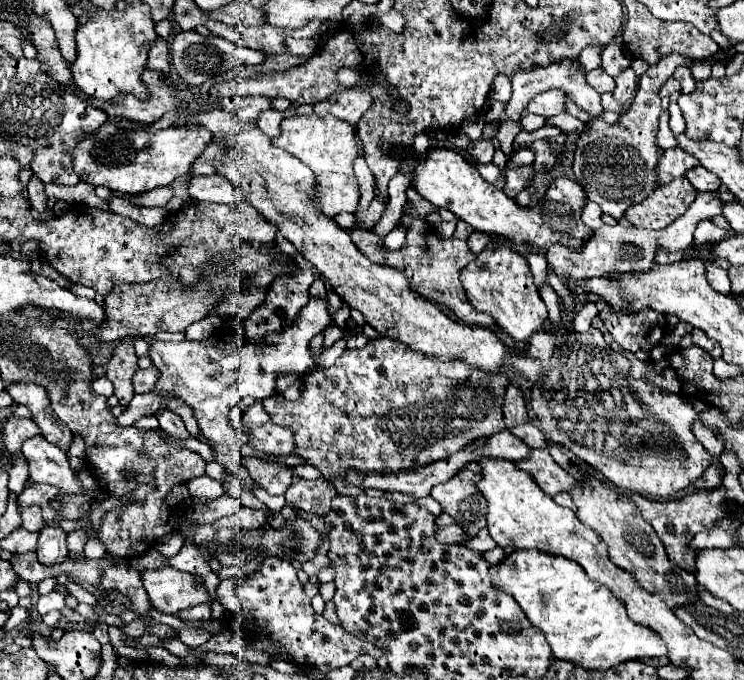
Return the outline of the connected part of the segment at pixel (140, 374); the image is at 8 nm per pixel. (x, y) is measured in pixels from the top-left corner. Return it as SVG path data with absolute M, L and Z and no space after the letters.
M154 365L150 369L138 369L134 373L134 379L132 379L134 393L148 393L148 391L152 391L154 383L158 381L158 375L160 375L160 371Z

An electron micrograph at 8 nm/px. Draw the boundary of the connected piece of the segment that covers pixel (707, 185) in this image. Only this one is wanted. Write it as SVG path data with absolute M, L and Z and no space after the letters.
M696 167L694 171L688 171L686 177L698 191L718 191L718 187L722 185L718 175L706 171L704 167Z

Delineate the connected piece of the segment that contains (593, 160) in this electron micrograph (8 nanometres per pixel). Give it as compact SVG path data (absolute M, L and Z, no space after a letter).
M666 55L666 59L660 59L656 65L650 65L648 71L640 77L638 93L628 111L620 115L614 125L608 125L602 119L592 119L588 123L590 131L578 137L572 163L574 179L586 191L588 201L600 205L600 209L614 219L622 219L628 207L642 203L650 193L654 193L654 189L658 189L656 165L662 155L662 149L656 143L658 115L662 111L658 89L668 77L672 77L678 65L690 67L692 63L698 61L686 59L682 55Z

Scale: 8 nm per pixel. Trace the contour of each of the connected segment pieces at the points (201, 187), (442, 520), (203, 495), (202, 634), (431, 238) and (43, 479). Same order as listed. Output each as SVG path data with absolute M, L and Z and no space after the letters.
M190 175L188 195L196 201L214 201L214 203L226 203L226 205L236 205L240 201L240 195L232 187L232 183L220 175L208 175L208 177Z
M442 513L436 521L436 539L442 543L466 543L468 535L462 531L462 527L458 527L458 523L454 523L454 519L446 513Z
M202 475L188 481L188 491L190 491L190 497L194 499L216 499L224 493L224 487L220 481L208 475Z
M152 609L149 616L157 622L169 625L176 629L180 640L191 648L196 648L204 644L210 639L210 637L212 637L211 633L203 629L188 627L179 617L160 613L160 611L156 609Z
M402 215L400 223L406 225L408 239L406 239L404 247L398 249L398 251L386 251L380 237L376 237L372 231L362 231L362 229L352 233L354 243L372 261L382 263L382 265L392 265L398 271L402 271L413 290L426 299L450 309L462 323L470 323L470 325L478 325L478 327L492 327L494 319L490 319L490 315L478 315L478 311L474 311L474 307L470 307L470 303L466 299L466 293L462 291L462 285L460 285L460 279L458 279L460 269L476 259L476 255L468 249L466 241L460 241L460 239L454 239L454 237L442 241L442 239L436 237L436 233L430 229L430 225L424 219L418 219L418 217Z
M42 435L30 437L22 443L22 453L30 465L30 479L36 483L54 485L66 493L82 493L84 487L76 479L74 469L68 465L64 451L58 451Z

